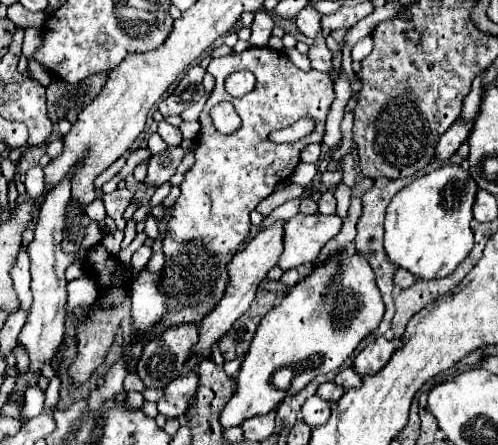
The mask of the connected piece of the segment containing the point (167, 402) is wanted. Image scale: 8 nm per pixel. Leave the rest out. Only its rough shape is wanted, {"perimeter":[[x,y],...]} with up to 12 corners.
{"perimeter":[[186,373],[164,389],[158,413],[176,419],[186,413],[198,389],[198,375]]}

